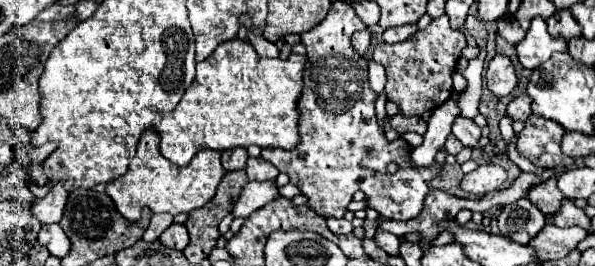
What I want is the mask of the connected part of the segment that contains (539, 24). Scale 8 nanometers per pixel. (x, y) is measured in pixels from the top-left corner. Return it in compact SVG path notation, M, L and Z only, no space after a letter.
M535 18L531 22L531 28L527 30L525 40L519 42L515 48L517 48L519 62L525 68L535 70L543 62L547 62L551 58L551 54L565 52L567 50L567 42L561 36L551 36L547 32L545 20L543 18Z

